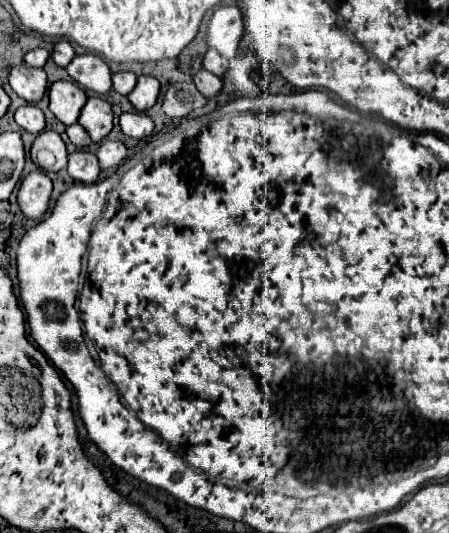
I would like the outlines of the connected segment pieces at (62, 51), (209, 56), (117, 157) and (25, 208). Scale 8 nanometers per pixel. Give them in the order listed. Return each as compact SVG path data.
M58 41L58 43L54 45L50 57L52 57L52 61L54 61L58 67L66 67L66 65L72 61L72 57L74 57L74 49L72 49L72 45L70 45L68 41Z
M208 49L208 53L204 55L204 69L222 77L224 71L228 69L228 59L222 57L216 49Z
M102 141L102 145L96 151L96 157L102 169L114 169L126 157L126 147L122 141Z
M36 169L28 173L22 179L18 195L16 195L20 211L30 219L40 219L48 209L50 193L52 193L52 181L50 177L46 177L44 171Z

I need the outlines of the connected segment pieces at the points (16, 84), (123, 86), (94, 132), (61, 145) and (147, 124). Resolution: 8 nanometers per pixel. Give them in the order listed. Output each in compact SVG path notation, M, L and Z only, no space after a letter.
M24 63L16 65L10 69L10 75L8 75L8 81L10 81L10 87L12 91L26 99L28 103L36 103L44 97L46 89L48 89L48 81L46 81L46 73L42 69L36 69L36 67L28 67Z
M114 73L112 75L112 87L120 93L120 95L128 95L136 85L136 75L134 73Z
M88 97L86 105L80 111L78 123L88 131L92 141L100 141L112 129L112 107L102 97Z
M42 131L42 133L36 137L36 141L32 143L32 149L30 149L30 157L32 157L34 163L38 163L36 155L38 155L38 151L42 151L42 149L50 151L50 153L56 157L56 163L52 165L52 171L60 171L60 169L66 167L66 157L68 157L68 153L66 153L66 143L62 141L62 137L60 137L56 131Z
M132 111L132 113L122 113L120 115L120 127L122 127L122 133L124 135L134 137L134 139L140 139L140 137L146 137L146 135L152 133L154 121L146 113Z

